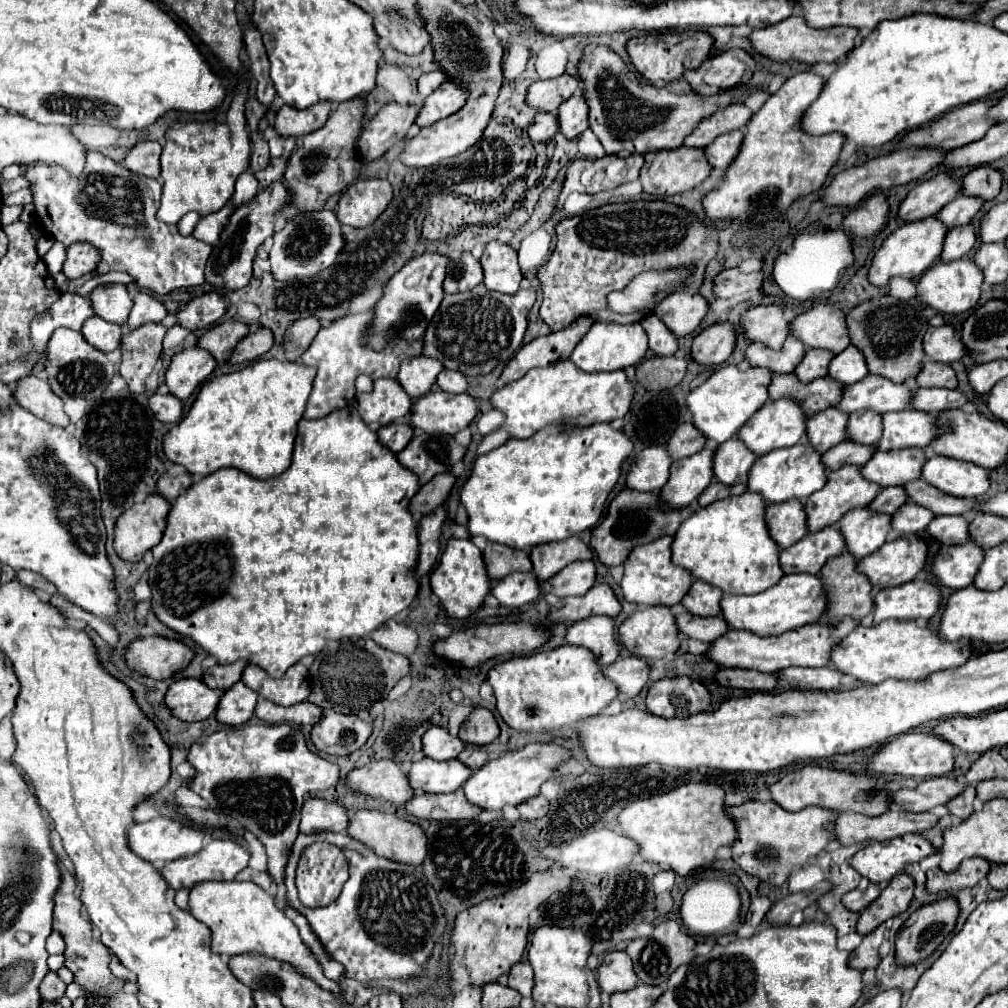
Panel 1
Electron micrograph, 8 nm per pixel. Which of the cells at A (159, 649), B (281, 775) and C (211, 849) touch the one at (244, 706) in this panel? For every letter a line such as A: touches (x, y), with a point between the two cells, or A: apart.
A: apart
B: touches (236, 726)
C: apart

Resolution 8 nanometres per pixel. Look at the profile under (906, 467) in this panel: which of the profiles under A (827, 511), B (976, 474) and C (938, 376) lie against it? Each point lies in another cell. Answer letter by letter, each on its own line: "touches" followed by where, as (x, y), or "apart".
A: touches (866, 479)
B: touches (921, 467)
C: apart

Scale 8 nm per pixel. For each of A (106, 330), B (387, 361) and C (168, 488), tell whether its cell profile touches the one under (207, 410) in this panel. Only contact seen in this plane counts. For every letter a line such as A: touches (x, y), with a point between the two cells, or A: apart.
A: apart
B: touches (312, 385)
C: touches (185, 469)

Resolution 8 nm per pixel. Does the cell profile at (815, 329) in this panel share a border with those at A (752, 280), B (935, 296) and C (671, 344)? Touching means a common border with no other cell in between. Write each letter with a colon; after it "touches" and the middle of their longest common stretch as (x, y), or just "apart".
A: apart
B: apart
C: apart

